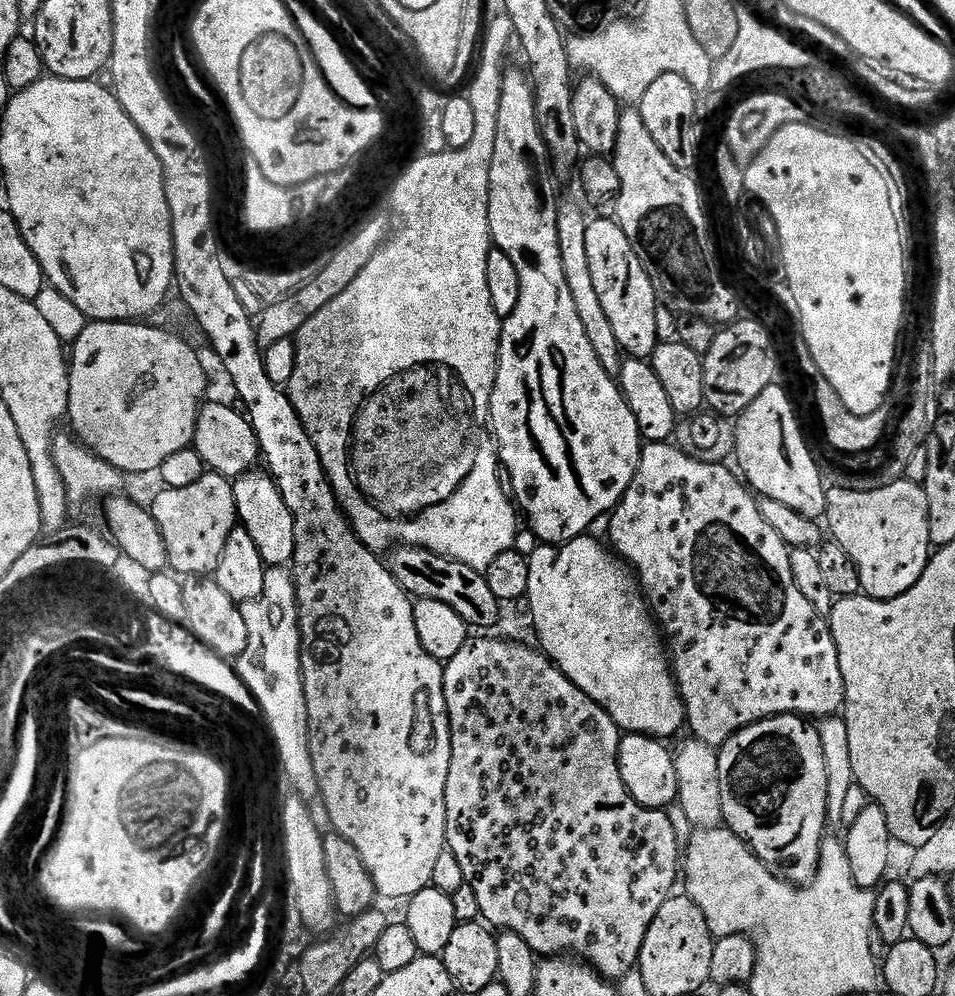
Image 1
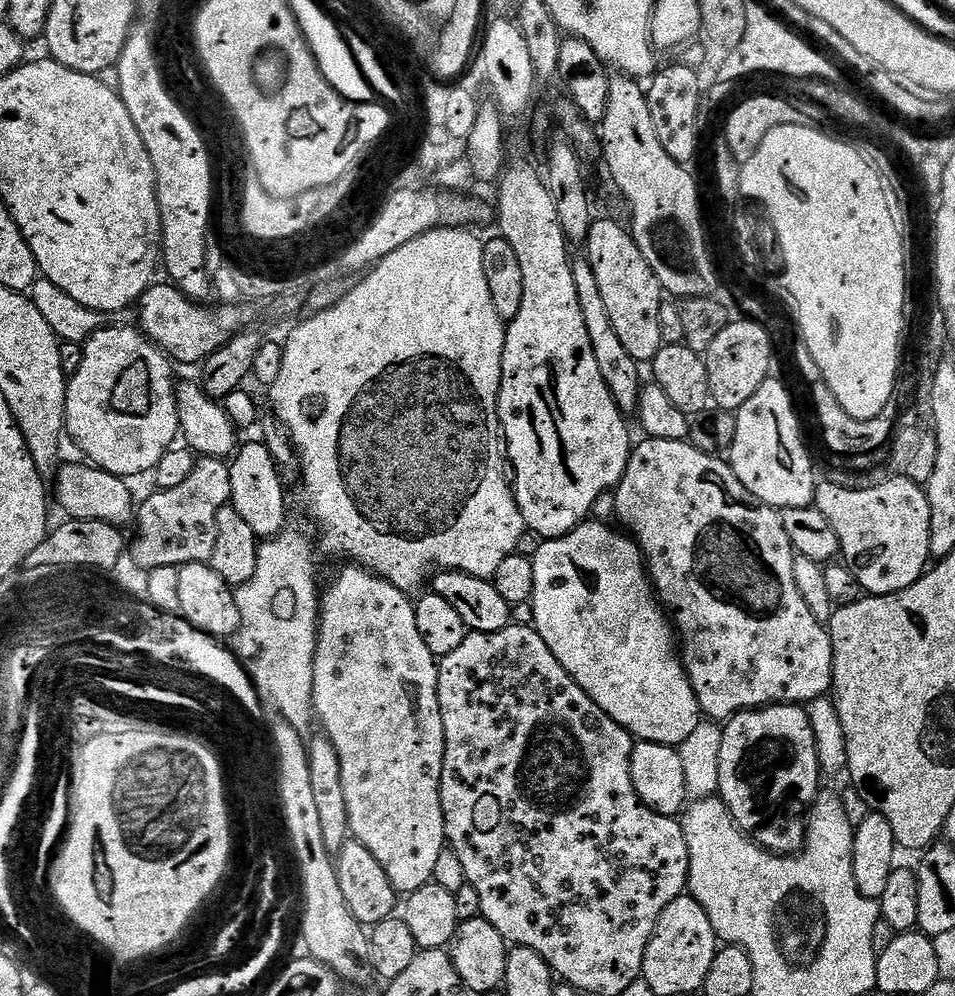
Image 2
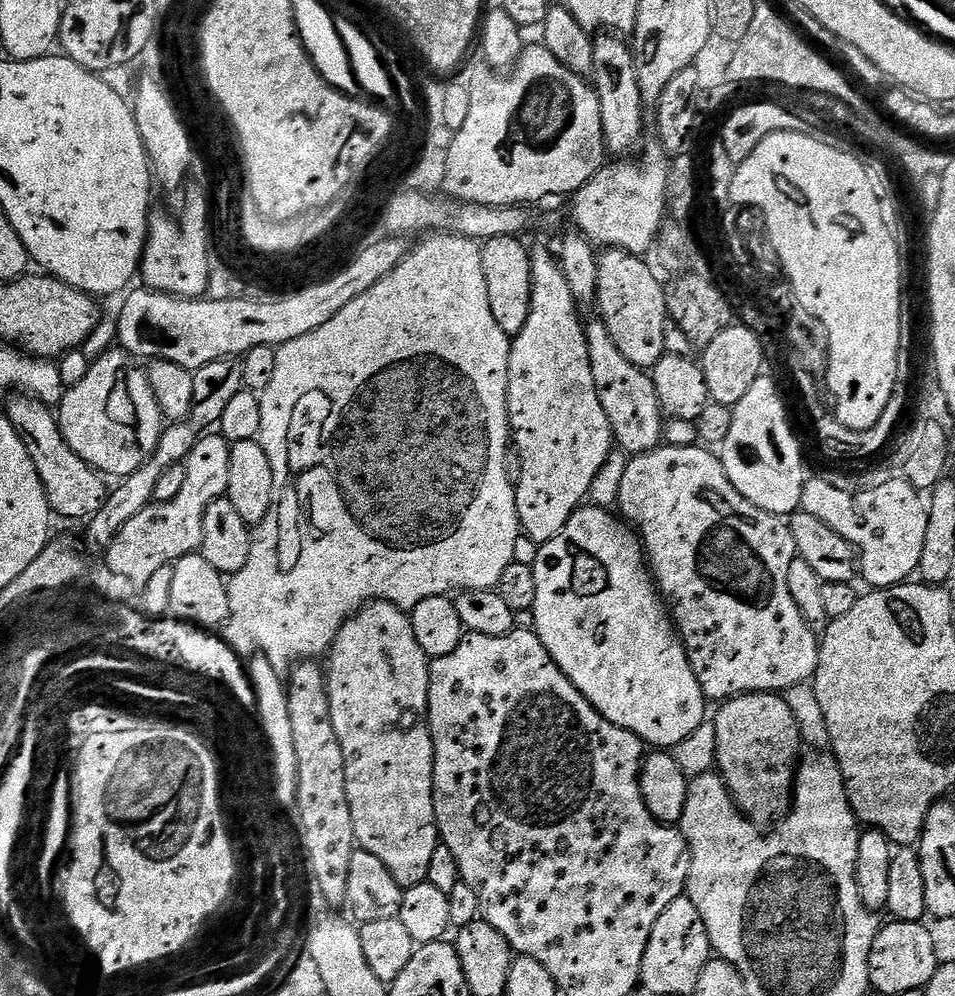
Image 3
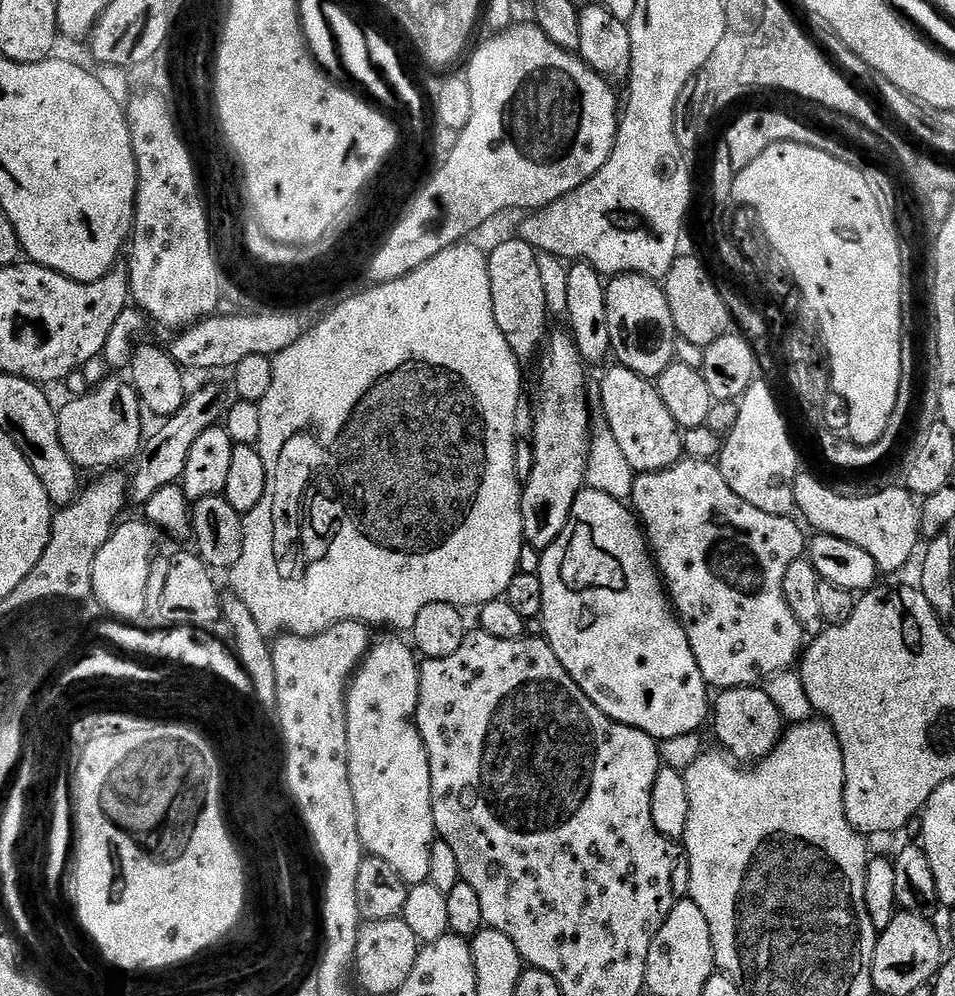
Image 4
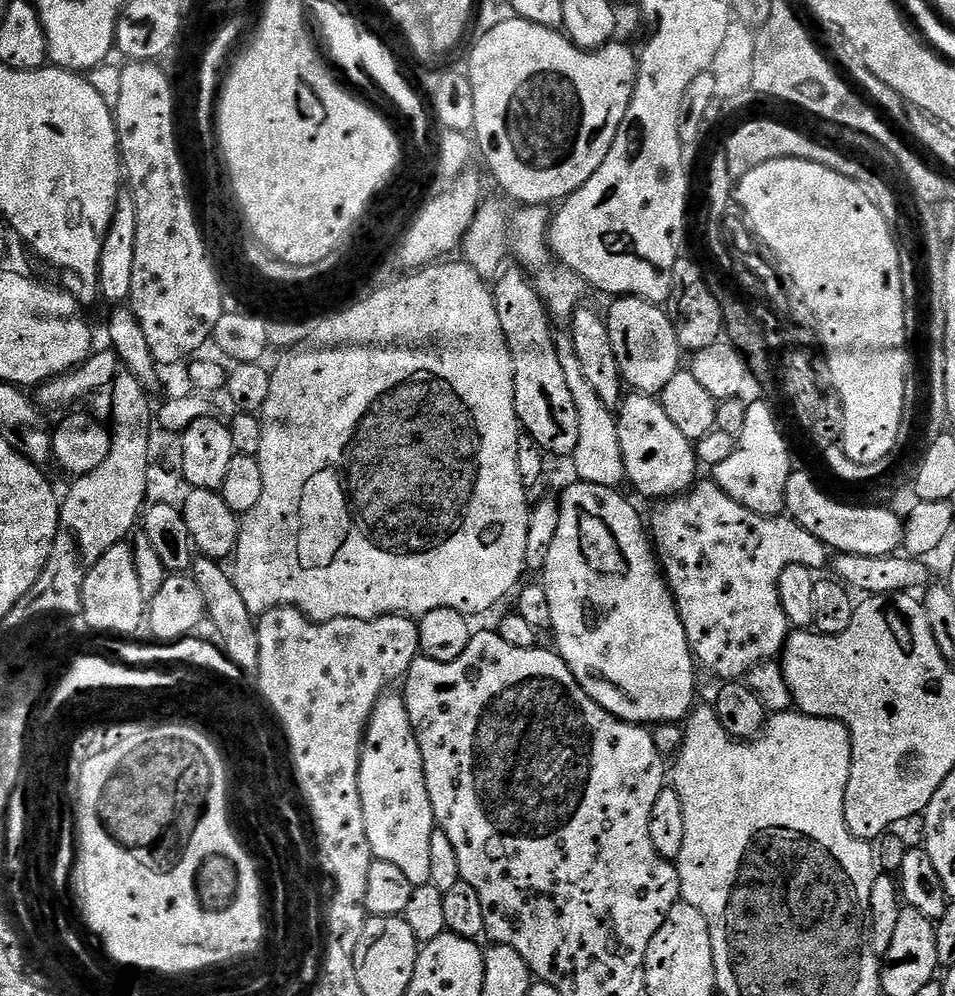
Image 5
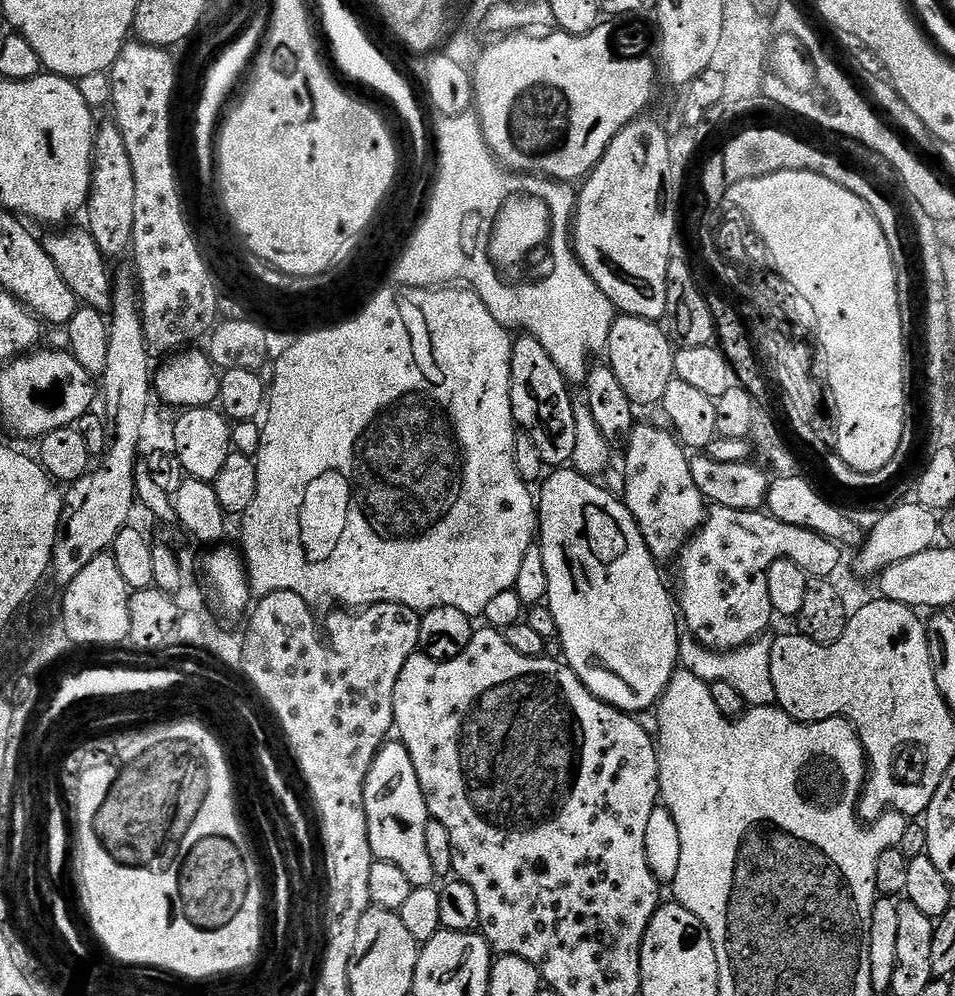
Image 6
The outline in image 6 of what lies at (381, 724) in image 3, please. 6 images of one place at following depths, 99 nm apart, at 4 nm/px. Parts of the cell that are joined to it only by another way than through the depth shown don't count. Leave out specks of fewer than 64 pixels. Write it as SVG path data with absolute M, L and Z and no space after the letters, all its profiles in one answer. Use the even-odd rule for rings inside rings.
M389 739L380 747L364 787L364 805L373 857L386 862L394 862L394 866L398 866L406 874L406 878L410 878L413 888L433 887L438 878L434 874L434 862L430 862L430 850L426 850L426 826L430 819L428 803L422 786L418 782L418 770L414 770L410 750L399 739Z

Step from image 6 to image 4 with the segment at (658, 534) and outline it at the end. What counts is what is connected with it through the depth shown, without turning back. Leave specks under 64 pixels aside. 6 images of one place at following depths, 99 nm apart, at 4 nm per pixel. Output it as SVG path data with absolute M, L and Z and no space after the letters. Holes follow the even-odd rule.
M612 366L600 380L602 418L618 442L627 462L636 474L661 472L678 463L684 456L682 430L670 418L670 410L662 403L655 383L649 377L634 374L634 370Z

